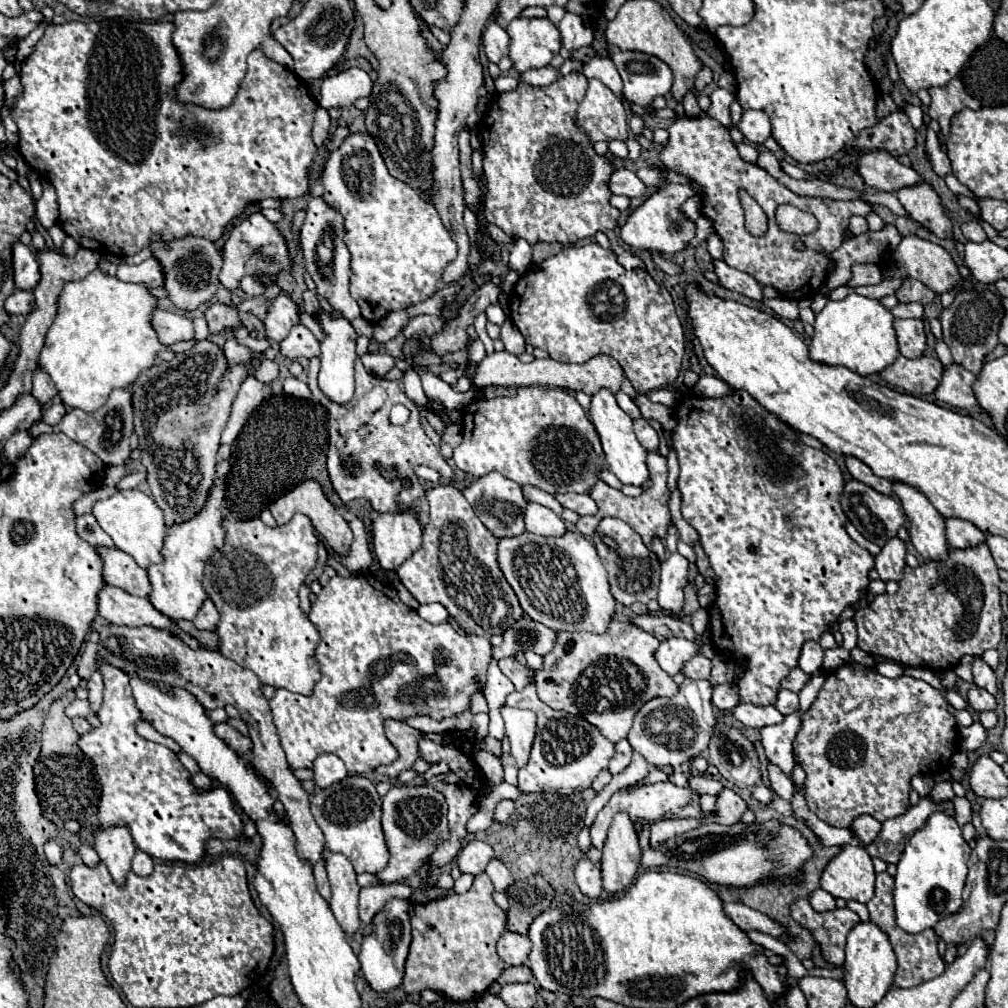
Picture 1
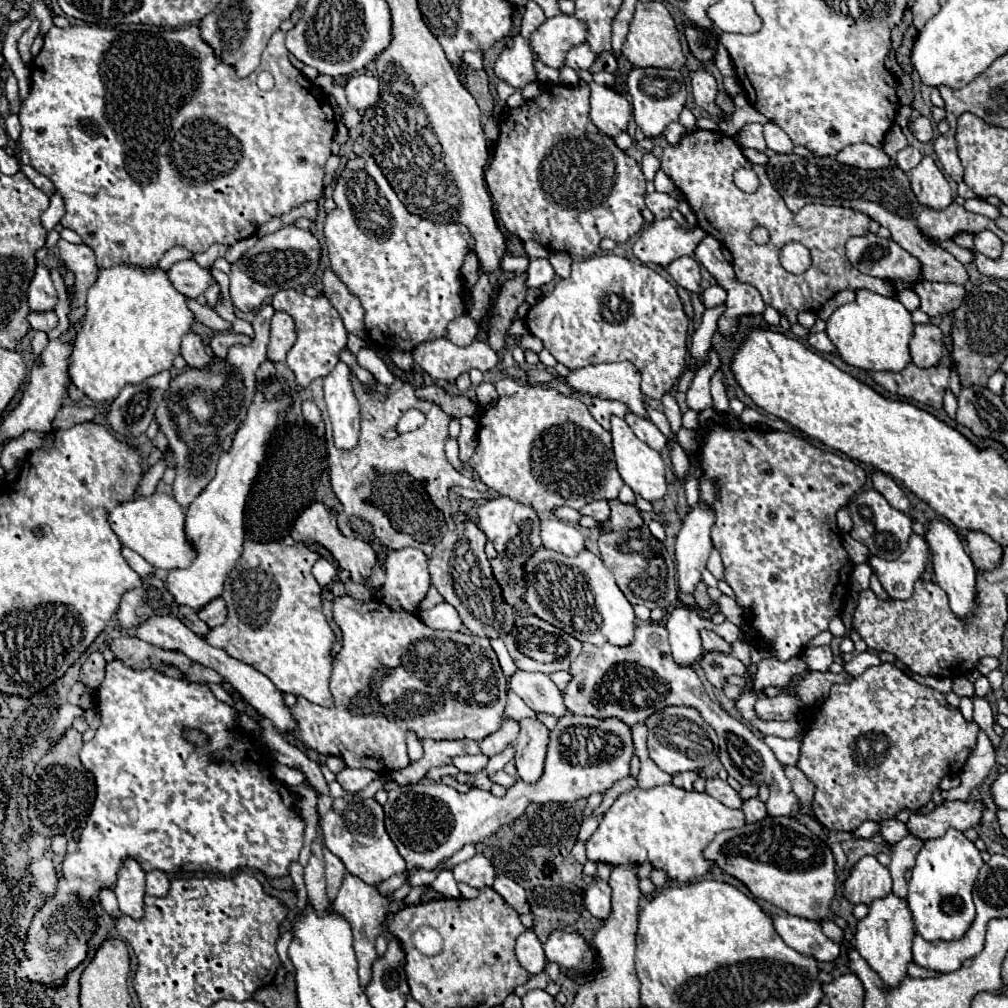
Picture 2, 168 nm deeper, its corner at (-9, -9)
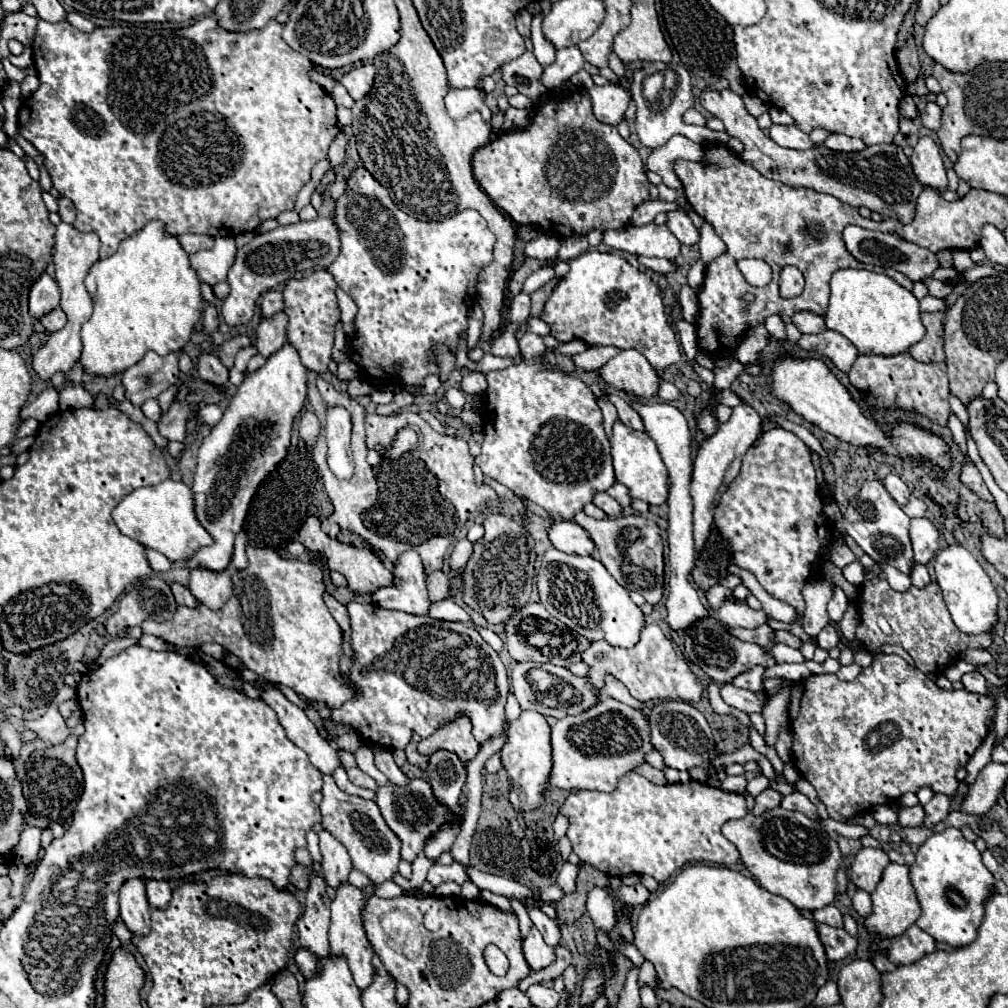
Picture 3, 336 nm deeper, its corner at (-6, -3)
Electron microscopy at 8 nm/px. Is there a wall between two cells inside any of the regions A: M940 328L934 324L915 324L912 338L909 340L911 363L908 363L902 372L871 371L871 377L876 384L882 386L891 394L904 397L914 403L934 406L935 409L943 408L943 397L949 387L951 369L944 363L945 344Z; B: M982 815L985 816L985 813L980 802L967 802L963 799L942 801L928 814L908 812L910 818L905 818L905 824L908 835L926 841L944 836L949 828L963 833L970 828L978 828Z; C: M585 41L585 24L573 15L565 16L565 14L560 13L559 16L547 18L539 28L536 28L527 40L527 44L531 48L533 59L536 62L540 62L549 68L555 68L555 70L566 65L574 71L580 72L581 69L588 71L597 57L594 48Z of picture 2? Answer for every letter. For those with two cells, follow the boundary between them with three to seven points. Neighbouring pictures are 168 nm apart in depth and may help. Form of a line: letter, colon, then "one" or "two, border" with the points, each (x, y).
A: two, border (942, 362), (938, 362), (930, 367), (919, 367), (910, 363)
B: one
C: two, border (584, 42), (577, 43), (566, 54), (565, 64)

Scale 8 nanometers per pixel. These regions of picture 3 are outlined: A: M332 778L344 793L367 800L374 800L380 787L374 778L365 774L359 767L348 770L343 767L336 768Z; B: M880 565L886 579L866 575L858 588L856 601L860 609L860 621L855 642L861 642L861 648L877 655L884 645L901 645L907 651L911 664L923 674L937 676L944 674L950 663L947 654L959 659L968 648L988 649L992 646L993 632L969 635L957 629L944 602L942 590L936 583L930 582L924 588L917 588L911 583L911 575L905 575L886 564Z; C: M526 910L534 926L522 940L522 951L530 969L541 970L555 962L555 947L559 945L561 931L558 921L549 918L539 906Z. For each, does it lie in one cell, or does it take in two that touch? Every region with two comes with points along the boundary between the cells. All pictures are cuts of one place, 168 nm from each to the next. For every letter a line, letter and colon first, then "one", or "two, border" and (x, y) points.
A: two, border (346, 770), (347, 777), (353, 783), (375, 792)
B: two, border (886, 579), (888, 584), (897, 591), (905, 591), (911, 584)
C: two, border (534, 925), (543, 939), (554, 947)

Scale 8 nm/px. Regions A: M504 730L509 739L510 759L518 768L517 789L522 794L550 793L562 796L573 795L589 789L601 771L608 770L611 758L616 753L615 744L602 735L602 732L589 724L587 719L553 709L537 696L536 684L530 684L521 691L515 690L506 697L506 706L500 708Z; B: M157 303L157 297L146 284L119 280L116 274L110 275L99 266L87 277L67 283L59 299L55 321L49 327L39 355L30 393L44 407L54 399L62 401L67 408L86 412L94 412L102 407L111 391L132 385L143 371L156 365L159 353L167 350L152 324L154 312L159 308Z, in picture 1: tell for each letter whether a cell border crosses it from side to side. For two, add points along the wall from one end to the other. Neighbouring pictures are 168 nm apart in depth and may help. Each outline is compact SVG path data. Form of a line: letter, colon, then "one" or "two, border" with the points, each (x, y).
A: two, border (506, 706), (529, 709), (535, 713), (535, 738), (526, 765), (518, 768)
B: two, border (38, 366), (41, 366), (51, 377), (56, 388), (57, 398)

